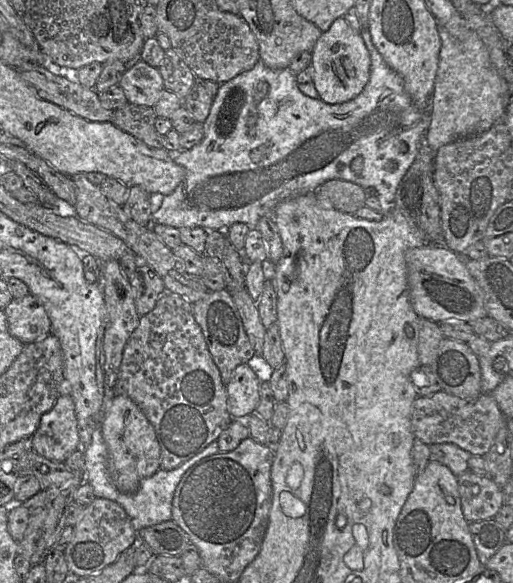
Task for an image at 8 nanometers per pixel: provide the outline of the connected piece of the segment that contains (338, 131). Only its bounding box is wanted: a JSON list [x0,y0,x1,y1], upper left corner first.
[152,28,430,231]

